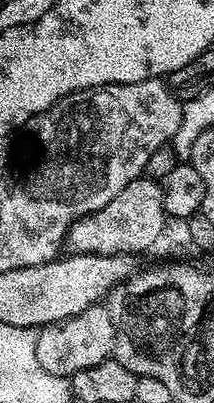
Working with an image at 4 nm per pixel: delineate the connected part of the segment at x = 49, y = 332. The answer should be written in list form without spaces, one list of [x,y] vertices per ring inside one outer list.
[[[103,304],[85,308],[85,312],[81,312],[72,318],[66,318],[60,322],[50,322],[47,326],[38,327],[37,331],[36,348],[38,363],[41,364],[41,368],[49,376],[55,376],[61,379],[69,380],[74,374],[81,372],[81,368],[93,368],[95,364],[108,361],[115,349],[115,325],[111,319],[110,309]]]

